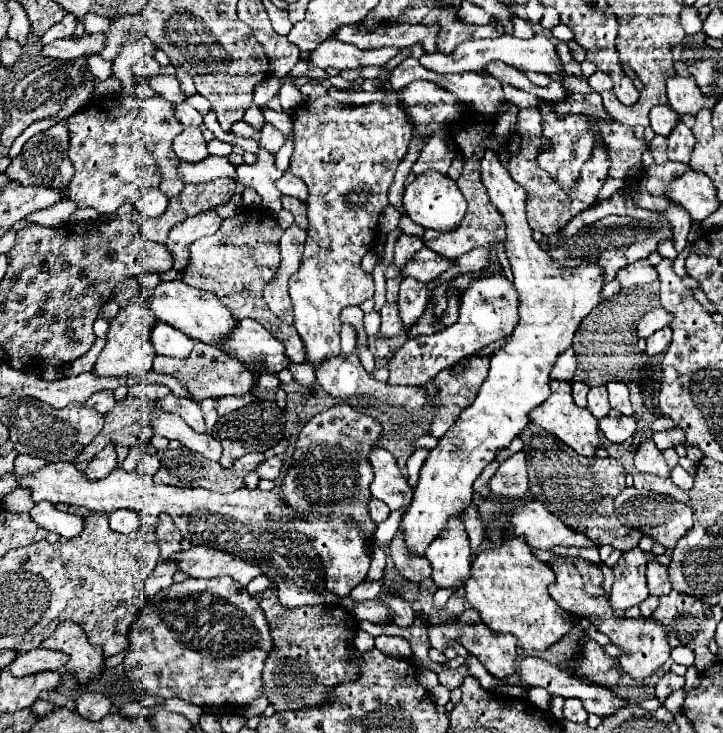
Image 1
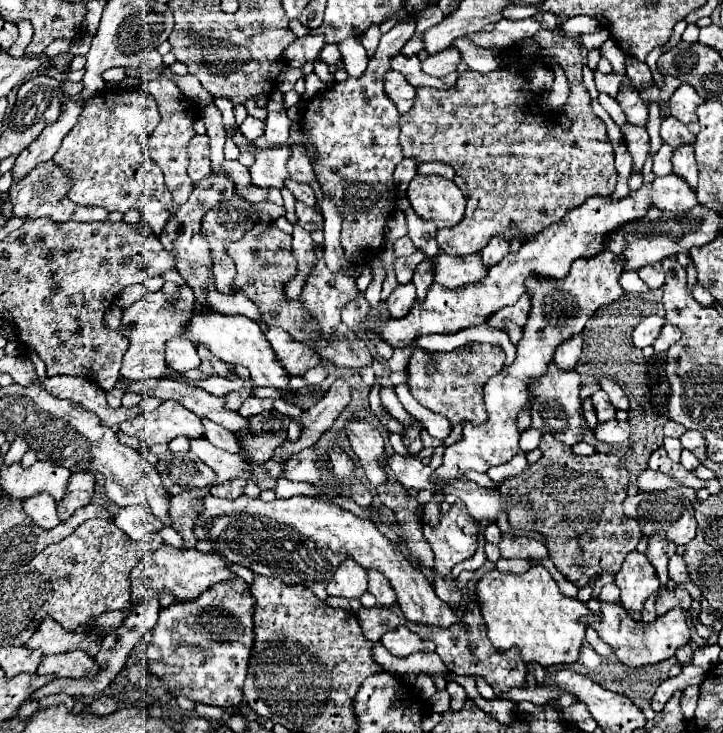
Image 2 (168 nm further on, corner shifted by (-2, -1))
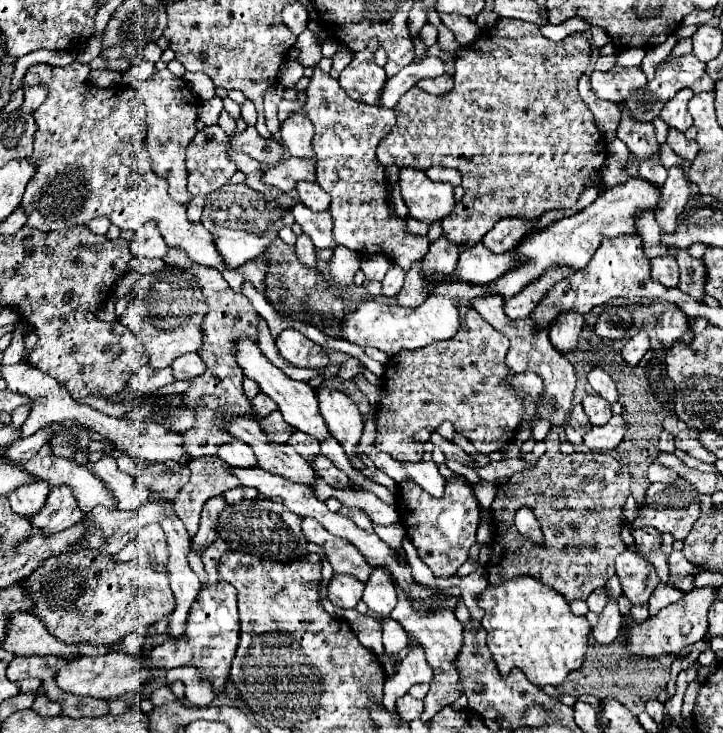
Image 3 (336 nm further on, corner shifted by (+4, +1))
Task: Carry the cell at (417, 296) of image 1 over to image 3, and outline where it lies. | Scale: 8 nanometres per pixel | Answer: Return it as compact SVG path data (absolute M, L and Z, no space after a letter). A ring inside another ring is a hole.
M444 238L434 240L430 244L428 254L422 258L422 274L452 276L452 272L456 270L458 254L460 254L460 246L452 246L452 242L444 242Z

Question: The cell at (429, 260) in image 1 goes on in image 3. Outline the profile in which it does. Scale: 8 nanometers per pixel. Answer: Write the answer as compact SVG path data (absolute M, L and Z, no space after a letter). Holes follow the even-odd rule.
M482 244L464 246L460 250L458 266L456 266L456 280L472 282L472 284L488 284L494 278L500 278L508 268L512 268L514 258L510 252L492 254Z

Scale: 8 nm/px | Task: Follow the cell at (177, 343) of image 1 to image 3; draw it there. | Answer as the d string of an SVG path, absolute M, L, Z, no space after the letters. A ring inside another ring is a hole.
M188 352L188 354L178 356L170 366L174 370L176 380L190 380L190 378L202 374L204 368L206 368L196 352Z

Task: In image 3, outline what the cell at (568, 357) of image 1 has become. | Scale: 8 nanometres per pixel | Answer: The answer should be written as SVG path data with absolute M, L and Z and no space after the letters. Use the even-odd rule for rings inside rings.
M564 314L556 326L550 326L550 342L556 350L562 354L570 352L576 348L580 332L584 326L584 316L582 314Z

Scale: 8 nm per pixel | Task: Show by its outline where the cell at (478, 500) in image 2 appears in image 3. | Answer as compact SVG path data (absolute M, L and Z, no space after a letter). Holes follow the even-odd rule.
M372 452L370 458L378 470L386 472L396 482L410 480L410 482L418 484L420 488L424 488L434 498L444 496L446 480L434 462L400 462L384 452Z

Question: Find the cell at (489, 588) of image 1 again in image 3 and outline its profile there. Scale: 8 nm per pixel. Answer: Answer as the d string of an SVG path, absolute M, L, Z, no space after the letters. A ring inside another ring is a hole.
M516 576L496 586L490 584L484 590L484 596L490 602L488 610L484 610L482 626L488 632L486 644L500 674L520 668L532 684L556 686L564 682L568 672L582 666L592 628L586 616L574 616L570 612L566 598L556 590L534 576Z

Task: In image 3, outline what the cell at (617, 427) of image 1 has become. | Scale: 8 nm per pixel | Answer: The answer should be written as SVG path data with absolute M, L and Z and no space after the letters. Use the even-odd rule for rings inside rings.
M612 416L608 424L596 426L584 434L584 444L592 452L608 452L614 450L624 438L624 420L622 416Z

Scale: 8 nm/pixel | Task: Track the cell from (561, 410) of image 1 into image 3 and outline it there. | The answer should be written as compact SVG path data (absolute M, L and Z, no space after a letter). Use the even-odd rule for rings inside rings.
M496 294L484 298L484 302L476 302L476 312L490 324L494 326L498 332L502 332L508 340L510 340L510 348L506 354L506 366L516 372L534 372L544 380L544 392L538 398L538 406L536 406L536 414L540 420L548 420L554 428L564 426L564 422L568 420L568 412L572 406L572 392L576 386L576 372L574 366L550 344L548 340L548 330L540 330L536 336L532 336L532 322L528 322L528 318L524 320L510 320L504 310L504 300L500 300Z

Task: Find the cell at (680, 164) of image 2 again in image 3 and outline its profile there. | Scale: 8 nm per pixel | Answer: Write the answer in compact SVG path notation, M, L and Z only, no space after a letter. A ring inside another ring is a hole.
M682 166L668 168L668 180L662 186L664 200L660 200L656 214L656 222L664 232L672 232L676 226L676 216L684 210L690 200L690 182Z

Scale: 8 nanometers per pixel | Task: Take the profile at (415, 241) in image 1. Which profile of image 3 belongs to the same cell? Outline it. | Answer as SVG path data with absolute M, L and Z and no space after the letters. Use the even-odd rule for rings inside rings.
M392 262L390 270L386 272L386 278L382 280L382 294L384 296L396 296L400 292L400 286L404 284L404 276L406 276L406 272L398 264Z

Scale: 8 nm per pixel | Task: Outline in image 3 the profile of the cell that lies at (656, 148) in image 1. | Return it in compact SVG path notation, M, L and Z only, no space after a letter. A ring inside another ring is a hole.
M644 160L644 162L640 162L638 172L640 172L640 178L644 178L644 180L656 184L656 186L664 186L666 168L660 162L656 162L656 160Z

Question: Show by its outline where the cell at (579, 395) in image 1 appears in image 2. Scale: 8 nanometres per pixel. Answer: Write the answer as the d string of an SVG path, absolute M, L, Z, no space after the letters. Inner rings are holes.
M588 398L588 400L584 402L584 428L594 430L596 424L598 424L598 420L596 420L596 412L594 412L594 406L592 406L590 398Z

